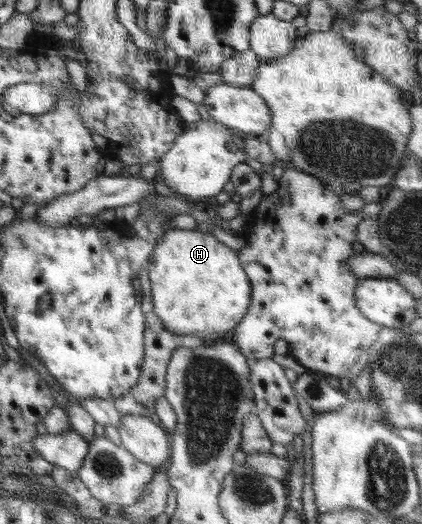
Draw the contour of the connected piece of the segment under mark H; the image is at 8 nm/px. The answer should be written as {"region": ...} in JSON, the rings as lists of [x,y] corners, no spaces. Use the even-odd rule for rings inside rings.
{"region":[[[169,228],[159,239],[147,273],[154,313],[164,326],[178,335],[199,335],[211,344],[230,332],[246,315],[251,286],[236,251],[211,233],[200,229]]]}

